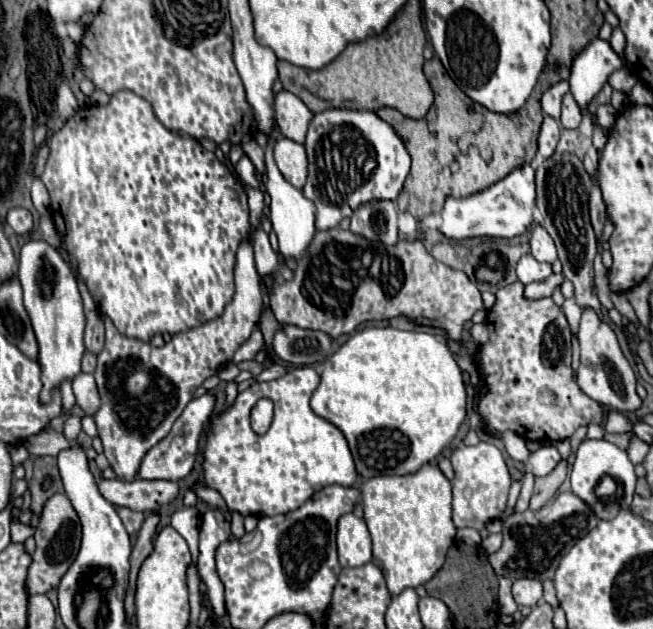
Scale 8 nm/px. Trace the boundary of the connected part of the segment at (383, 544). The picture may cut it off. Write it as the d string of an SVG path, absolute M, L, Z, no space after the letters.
M425 464L421 470L407 476L375 476L363 484L361 496L365 522L373 538L373 564L383 572L389 592L397 596L403 592L403 588L417 588L431 580L443 566L445 554L457 536L451 516L451 482L445 478L439 466Z

